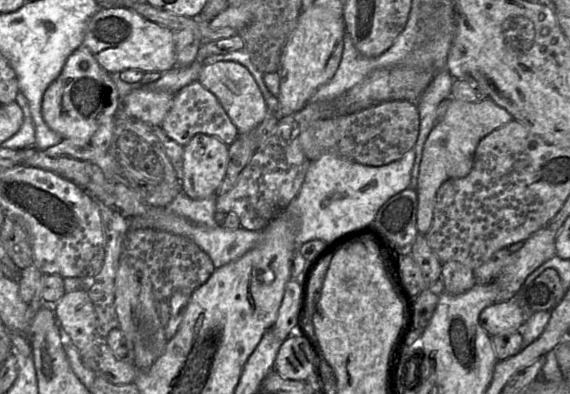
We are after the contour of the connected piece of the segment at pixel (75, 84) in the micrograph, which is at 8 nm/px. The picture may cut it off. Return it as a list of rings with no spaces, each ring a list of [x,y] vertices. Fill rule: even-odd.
[[[83,45],[66,60],[60,75],[46,89],[42,116],[46,124],[62,138],[90,143],[101,124],[112,120],[121,107],[121,99],[111,74],[104,71]]]

